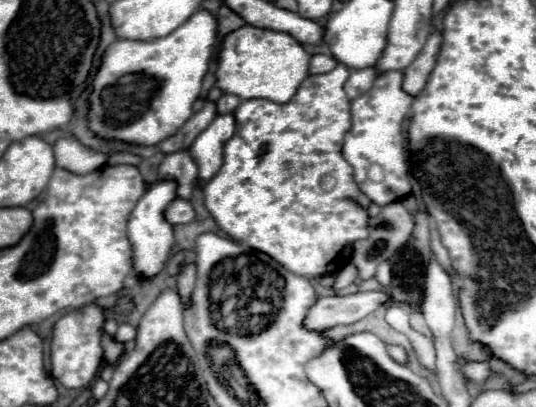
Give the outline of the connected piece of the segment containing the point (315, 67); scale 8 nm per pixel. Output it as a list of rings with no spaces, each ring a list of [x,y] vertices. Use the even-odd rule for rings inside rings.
[[[317,54],[317,56],[311,58],[309,72],[311,74],[325,74],[325,72],[331,72],[335,66],[337,66],[337,60],[335,58],[325,56],[325,54]]]

